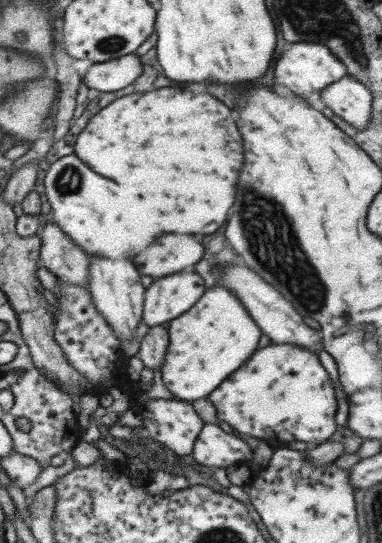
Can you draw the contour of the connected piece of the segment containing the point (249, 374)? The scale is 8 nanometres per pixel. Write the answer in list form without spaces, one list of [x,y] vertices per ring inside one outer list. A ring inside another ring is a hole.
[[[270,343],[258,349],[238,371],[234,371],[232,377],[228,377],[228,381],[224,381],[224,385],[214,389],[209,398],[217,410],[218,422],[226,421],[235,431],[264,440],[273,449],[287,447],[291,441],[305,441],[315,447],[328,441],[338,429],[334,418],[338,411],[338,399],[328,372],[320,364],[316,353],[292,343]]]

